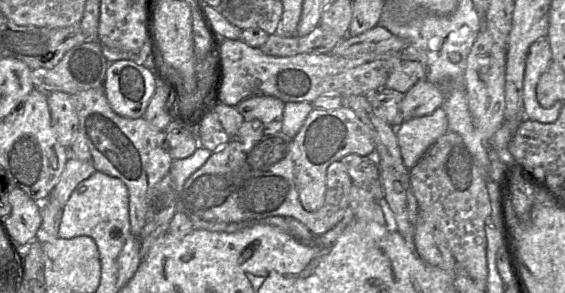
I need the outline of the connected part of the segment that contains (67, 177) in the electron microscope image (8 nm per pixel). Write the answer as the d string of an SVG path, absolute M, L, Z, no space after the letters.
M70 156L59 182L51 191L49 197L56 199L60 206L64 208L77 185L89 178L95 171L96 169L91 162L81 161Z

